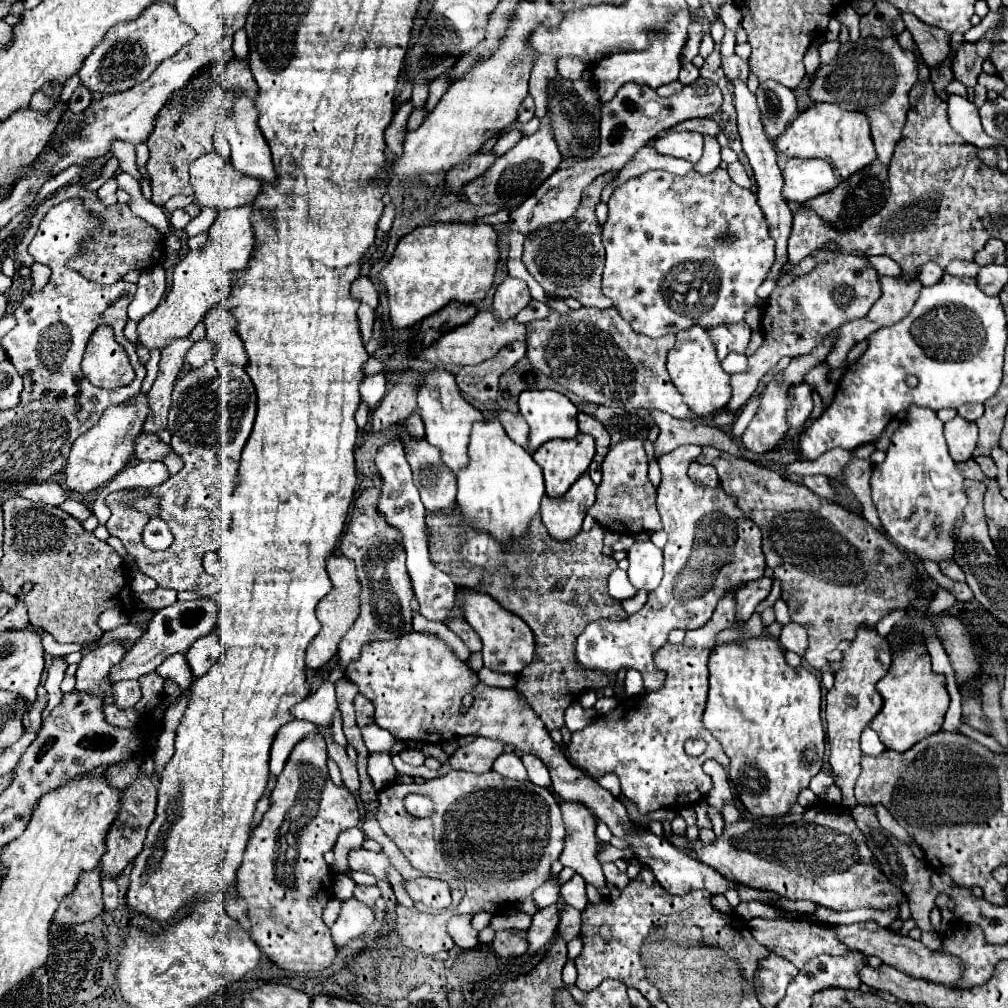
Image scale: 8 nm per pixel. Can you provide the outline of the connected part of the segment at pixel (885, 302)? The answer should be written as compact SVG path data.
M880 277L880 281L882 281L882 297L880 297L880 301L876 301L876 305L868 311L866 317L862 317L858 321L852 321L852 323L848 323L848 325L842 327L842 335L836 341L832 353L830 353L828 361L826 361L832 369L846 367L846 355L848 355L848 349L852 349L852 345L856 345L858 341L866 339L870 333L874 333L874 331L878 331L882 327L890 327L896 321L902 321L910 313L912 305L916 303L916 299L920 295L920 289L922 289L922 283L918 279L900 281L900 279L894 279L894 277Z

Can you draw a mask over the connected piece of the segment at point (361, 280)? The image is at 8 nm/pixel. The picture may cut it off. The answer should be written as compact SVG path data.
M360 275L354 283L352 283L352 297L358 301L368 303L372 309L376 309L378 305L378 291L374 281L368 275Z

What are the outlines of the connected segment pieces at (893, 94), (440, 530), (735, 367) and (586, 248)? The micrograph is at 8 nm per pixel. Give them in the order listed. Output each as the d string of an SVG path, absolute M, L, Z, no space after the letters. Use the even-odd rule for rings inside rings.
M866 37L840 45L838 55L818 67L808 85L808 97L814 103L836 103L848 111L860 111L868 117L872 127L872 139L876 145L878 159L890 163L896 143L902 137L906 121L908 91L918 81L918 61L910 49L902 49L896 37L876 39Z
M458 503L450 511L432 513L426 525L432 529L428 537L430 561L448 573L456 587L490 593L504 609L524 619L532 629L536 639L534 661L518 675L516 691L526 697L548 731L560 729L564 725L560 697L576 699L588 689L606 687L604 673L584 671L578 665L574 657L578 635L594 619L622 621L628 617L622 603L608 595L608 577L618 563L602 553L604 529L594 523L588 533L580 531L568 541L556 541L544 529L540 515L536 515L524 539L504 549L490 533L470 529Z
M730 353L724 361L722 361L722 369L726 373L742 373L746 367L746 355L740 355L740 353Z
M610 171L610 173L604 173L602 177L596 177L592 185L584 189L580 207L568 221L558 221L526 237L522 263L526 265L528 273L544 287L546 293L556 293L556 297L560 299L574 297L582 305L590 305L590 307L600 307L600 309L612 307L612 301L606 295L602 295L602 289L600 289L602 267L604 267L604 245L602 245L602 227L594 215L594 209L596 209L596 203L600 201L602 189L608 183L612 183L616 177L618 177L618 171Z

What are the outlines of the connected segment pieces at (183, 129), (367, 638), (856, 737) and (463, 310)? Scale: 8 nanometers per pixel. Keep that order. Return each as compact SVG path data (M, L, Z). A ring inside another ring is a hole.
M226 63L212 65L212 67L204 69L194 81L188 83L186 89L182 89L160 111L160 117L152 131L152 137L146 143L150 149L150 161L146 165L146 171L148 171L150 183L152 183L152 203L162 207L174 195L192 195L194 191L188 181L188 165L194 159L198 159L200 155L206 155L208 151L215 150L230 163L234 161L234 153L232 153L232 145L230 145L228 137L226 135L217 136L224 135L224 131L222 131L224 119L230 111L230 101L232 101L232 98L221 97L220 94L226 95L218 83L218 79L224 71L226 71ZM206 91L212 91L212 93L206 93Z
M368 487L366 491L362 491L362 495L354 503L346 535L342 537L342 543L340 543L342 555L354 561L356 565L356 575L362 589L360 615L340 641L338 661L342 665L356 661L356 657L360 655L360 649L366 643L372 643L374 639L396 639L412 631L410 601L414 593L412 593L412 583L404 565L404 549L400 545L400 533L394 533L394 529L388 529L388 523L384 521L384 517L380 517L376 501L378 501L376 487Z
M860 625L856 639L842 653L842 667L834 673L836 683L826 695L826 733L830 745L830 765L836 785L842 791L842 805L856 807L854 783L860 773L860 733L882 709L882 695L876 691L876 683L888 673L892 665L892 651L886 637L868 625ZM874 695L874 697L872 697Z
M430 223L416 227L414 231L400 239L390 263L382 271L382 283L388 293L392 327L400 329L414 327L426 317L416 333L414 347L428 347L446 329L464 325L478 313L478 309L470 303L482 301L490 287L494 285L498 261L500 261L498 235L492 229L492 225Z

